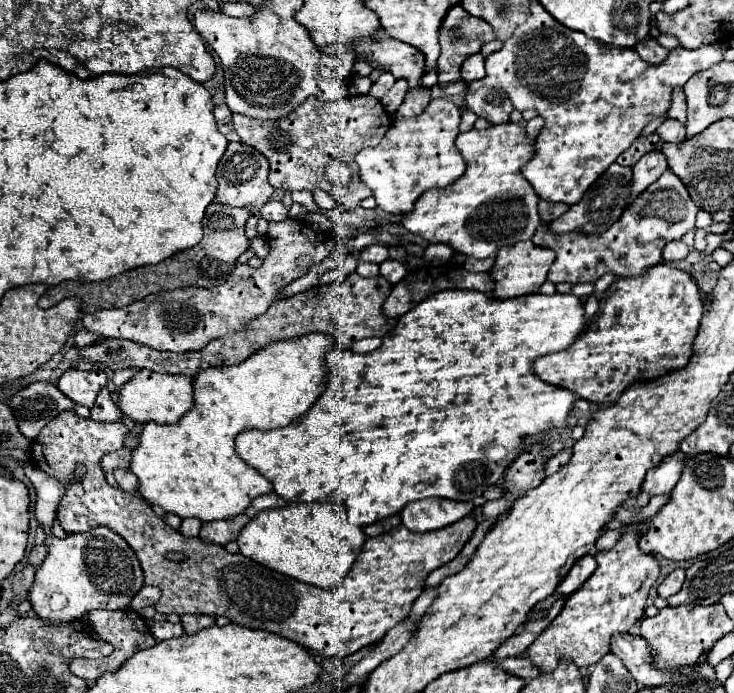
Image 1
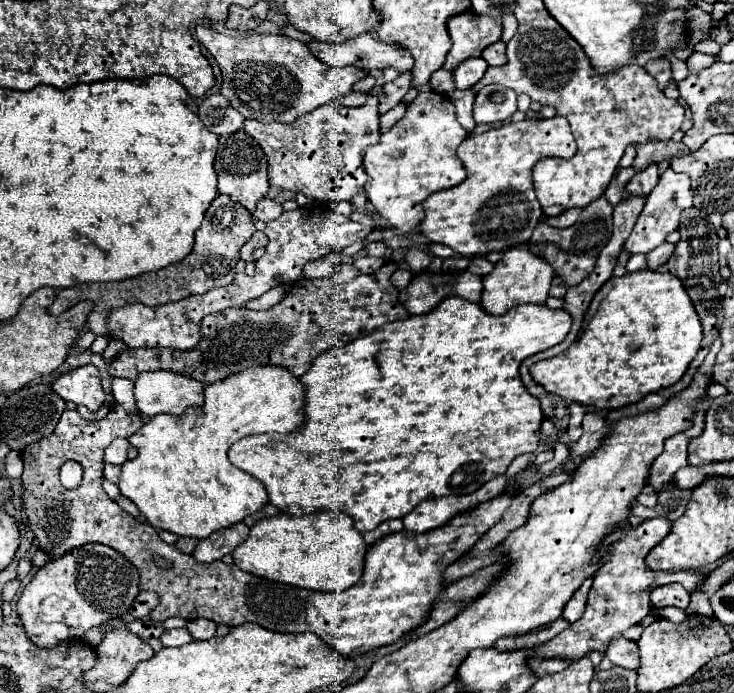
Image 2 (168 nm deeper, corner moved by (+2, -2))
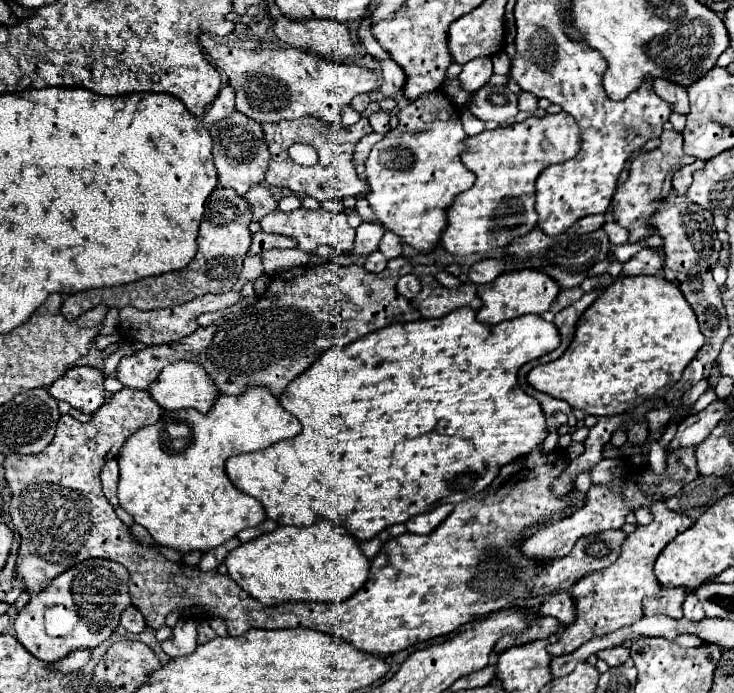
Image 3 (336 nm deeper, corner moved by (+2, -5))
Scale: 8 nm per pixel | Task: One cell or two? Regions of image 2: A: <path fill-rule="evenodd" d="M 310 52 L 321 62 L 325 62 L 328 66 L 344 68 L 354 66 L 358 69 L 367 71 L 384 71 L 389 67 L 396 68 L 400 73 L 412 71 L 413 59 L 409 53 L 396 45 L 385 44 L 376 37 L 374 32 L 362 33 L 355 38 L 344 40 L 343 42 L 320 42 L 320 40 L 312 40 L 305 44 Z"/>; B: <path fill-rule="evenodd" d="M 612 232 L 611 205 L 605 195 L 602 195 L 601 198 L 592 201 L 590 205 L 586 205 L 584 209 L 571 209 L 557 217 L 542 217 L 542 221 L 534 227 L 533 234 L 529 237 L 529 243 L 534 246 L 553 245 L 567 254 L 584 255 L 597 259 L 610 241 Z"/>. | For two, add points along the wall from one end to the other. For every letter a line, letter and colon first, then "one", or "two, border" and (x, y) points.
A: one
B: two, border (582, 209), (578, 214), (577, 220), (569, 227), (553, 227), (542, 221)

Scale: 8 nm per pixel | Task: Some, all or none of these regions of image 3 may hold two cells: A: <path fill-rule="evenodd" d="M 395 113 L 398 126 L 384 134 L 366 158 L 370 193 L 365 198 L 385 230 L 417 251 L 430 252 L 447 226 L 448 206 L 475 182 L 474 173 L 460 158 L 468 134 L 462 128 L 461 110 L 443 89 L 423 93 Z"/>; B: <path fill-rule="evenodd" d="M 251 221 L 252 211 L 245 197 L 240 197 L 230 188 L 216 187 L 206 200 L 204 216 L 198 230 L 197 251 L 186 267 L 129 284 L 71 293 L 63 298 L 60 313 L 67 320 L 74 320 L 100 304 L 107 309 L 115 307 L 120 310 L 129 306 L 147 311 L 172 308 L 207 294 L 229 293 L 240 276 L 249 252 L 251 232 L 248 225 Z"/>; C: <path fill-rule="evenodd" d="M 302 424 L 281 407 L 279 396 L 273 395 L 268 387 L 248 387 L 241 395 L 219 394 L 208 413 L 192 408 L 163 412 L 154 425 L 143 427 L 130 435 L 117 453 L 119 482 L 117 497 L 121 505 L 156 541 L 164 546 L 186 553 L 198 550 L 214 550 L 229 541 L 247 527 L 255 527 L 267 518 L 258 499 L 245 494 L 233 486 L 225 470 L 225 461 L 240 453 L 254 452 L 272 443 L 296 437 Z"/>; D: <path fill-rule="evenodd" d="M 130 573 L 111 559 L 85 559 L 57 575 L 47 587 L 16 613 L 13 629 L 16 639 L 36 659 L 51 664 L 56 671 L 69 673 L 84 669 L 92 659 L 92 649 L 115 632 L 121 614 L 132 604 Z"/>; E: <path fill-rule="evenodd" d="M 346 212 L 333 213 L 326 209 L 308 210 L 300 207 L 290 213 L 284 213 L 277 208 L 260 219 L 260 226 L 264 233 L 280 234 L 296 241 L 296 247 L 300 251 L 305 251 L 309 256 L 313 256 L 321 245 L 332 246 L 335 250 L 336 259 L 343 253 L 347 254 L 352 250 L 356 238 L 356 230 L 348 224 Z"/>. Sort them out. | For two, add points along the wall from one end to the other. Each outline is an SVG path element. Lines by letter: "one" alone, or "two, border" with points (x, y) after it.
A: one
B: one
C: one
D: two, border (90, 650), (88, 648), (74, 649), (51, 664)
E: one

